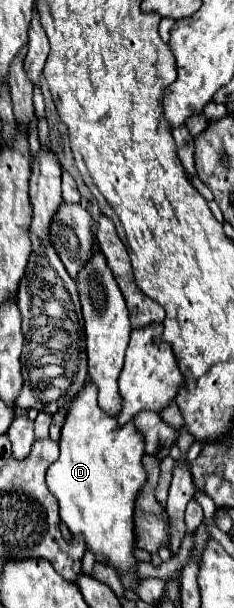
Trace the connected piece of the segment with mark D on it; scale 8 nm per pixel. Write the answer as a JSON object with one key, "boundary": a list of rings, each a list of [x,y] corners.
{"boundary":[[[88,380],[70,402],[62,432],[60,456],[46,472],[46,484],[60,502],[60,518],[72,534],[84,534],[86,544],[98,556],[98,562],[108,558],[108,564],[122,574],[124,588],[134,588],[140,578],[130,570],[138,560],[132,556],[134,546],[134,500],[144,486],[146,472],[142,466],[144,438],[134,422],[118,426],[114,416],[108,416],[96,400],[96,384]]]}

